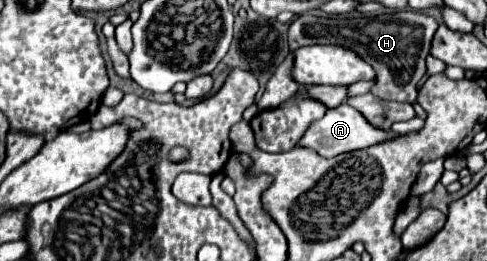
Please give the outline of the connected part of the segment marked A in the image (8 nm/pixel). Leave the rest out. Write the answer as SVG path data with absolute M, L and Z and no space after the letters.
M341 104L341 106L333 108L333 110L327 110L327 114L323 118L313 122L313 126L309 126L309 130L305 130L305 134L301 136L301 142L297 142L297 146L311 148L321 156L331 158L331 156L339 156L343 152L353 152L353 150L361 150L361 148L379 144L379 142L389 140L393 136L395 134L371 126L355 108L351 108L347 104Z

